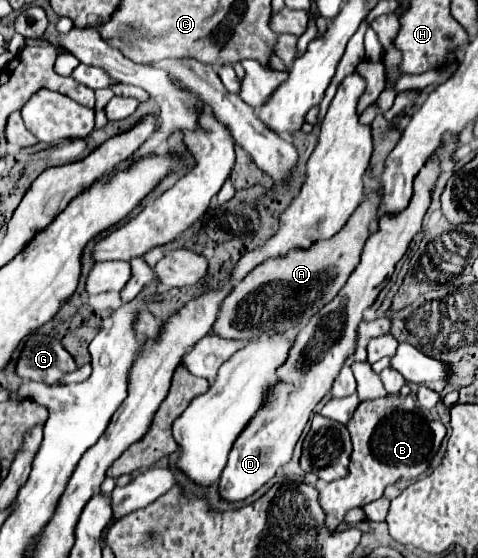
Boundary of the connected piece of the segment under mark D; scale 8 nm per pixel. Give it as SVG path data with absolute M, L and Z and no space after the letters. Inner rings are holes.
M448 136L446 144L416 176L414 196L406 212L402 212L402 216L396 216L396 220L382 220L382 224L378 224L378 232L372 232L370 238L366 240L366 246L360 256L360 264L354 268L344 288L338 292L338 296L332 302L328 302L318 314L314 314L308 320L308 324L296 334L294 348L290 350L290 360L286 360L282 372L278 372L278 376L282 376L282 388L278 388L274 396L270 396L270 404L266 404L266 408L262 408L262 412L254 416L250 428L246 428L246 432L238 436L234 448L228 454L228 464L218 484L222 500L226 502L246 500L256 490L260 490L270 478L274 478L280 466L290 462L292 450L314 406L328 394L344 360L352 356L356 350L358 324L362 322L362 312L374 304L376 296L392 276L398 260L406 254L412 236L420 232L422 218L430 206L430 190L434 188L434 182L440 174L440 162L444 158L452 158L456 146L458 142Z

